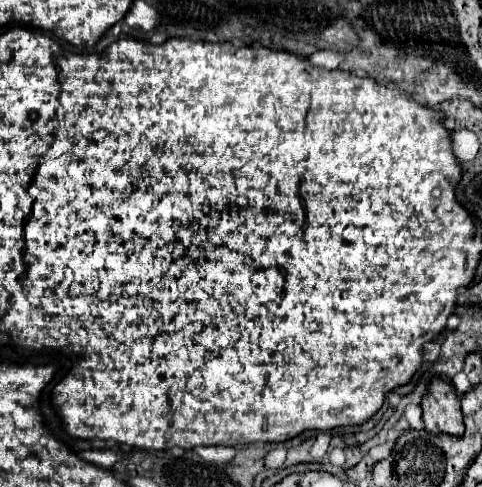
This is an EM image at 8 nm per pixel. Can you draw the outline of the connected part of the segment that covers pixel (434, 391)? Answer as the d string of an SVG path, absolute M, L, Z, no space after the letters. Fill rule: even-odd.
M436 377L428 385L428 393L422 397L422 415L424 415L424 427L432 433L448 433L448 435L460 435L464 433L462 423L462 409L456 389Z

